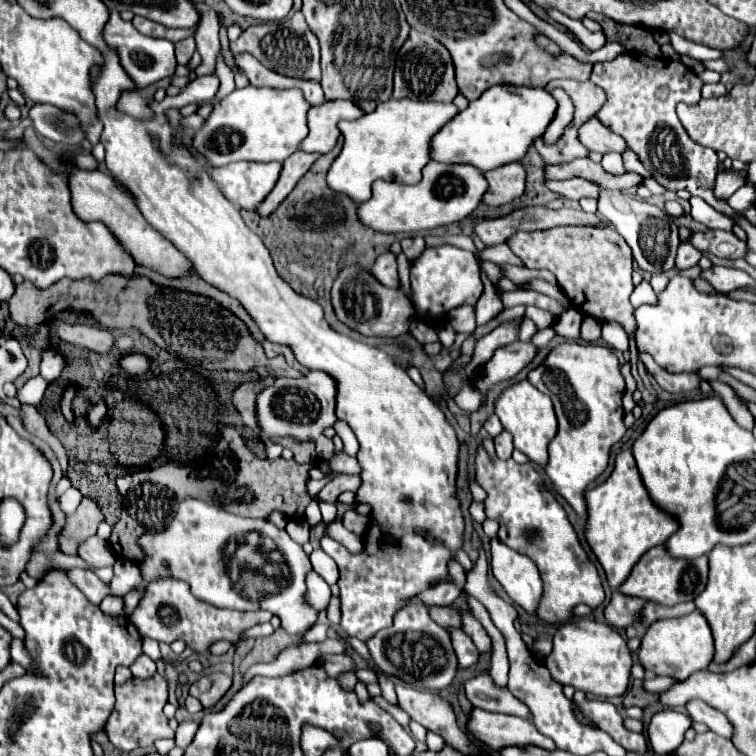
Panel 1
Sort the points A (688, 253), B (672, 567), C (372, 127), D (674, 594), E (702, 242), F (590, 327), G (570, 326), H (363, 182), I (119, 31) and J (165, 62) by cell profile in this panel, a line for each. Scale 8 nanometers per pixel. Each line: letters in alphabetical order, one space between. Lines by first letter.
A
B D
C H
E
F
G
I J

